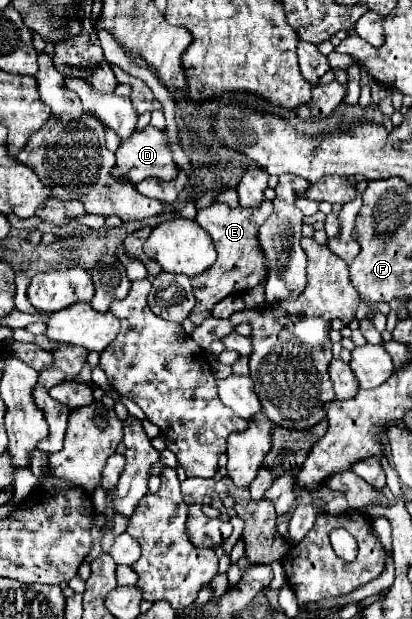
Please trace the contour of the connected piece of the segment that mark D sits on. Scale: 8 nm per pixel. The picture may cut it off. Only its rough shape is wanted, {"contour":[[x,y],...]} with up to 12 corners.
{"contour":[[152,124],[122,140],[116,178],[174,180],[166,130]]}

